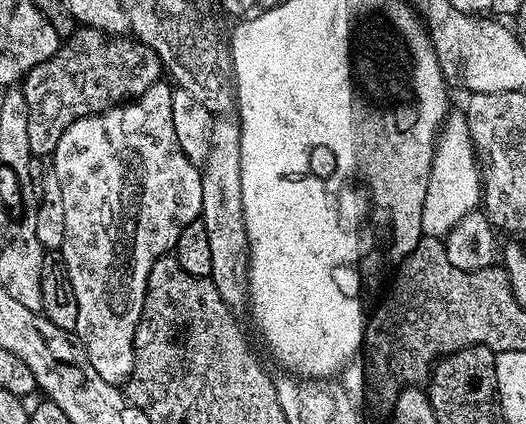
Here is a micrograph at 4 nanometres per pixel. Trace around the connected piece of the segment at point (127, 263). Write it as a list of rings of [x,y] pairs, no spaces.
[[[157,82],[146,90],[137,100],[127,101],[123,107],[117,106],[108,109],[106,112],[97,112],[95,116],[83,116],[78,118],[58,138],[58,146],[50,157],[50,168],[58,174],[58,186],[62,186],[62,203],[66,210],[66,238],[64,239],[64,261],[68,267],[68,281],[70,286],[74,286],[74,298],[78,302],[78,322],[74,329],[74,335],[79,340],[80,345],[86,350],[90,358],[90,366],[106,378],[106,382],[117,386],[123,385],[127,381],[128,375],[134,366],[134,334],[136,324],[140,321],[142,306],[144,305],[144,295],[146,294],[146,282],[150,274],[150,266],[158,262],[158,258],[169,255],[175,249],[178,242],[178,234],[190,222],[200,218],[202,210],[202,182],[200,181],[201,169],[185,154],[182,146],[178,142],[178,134],[174,134],[174,118],[172,117],[172,94],[173,87],[165,82]]]

